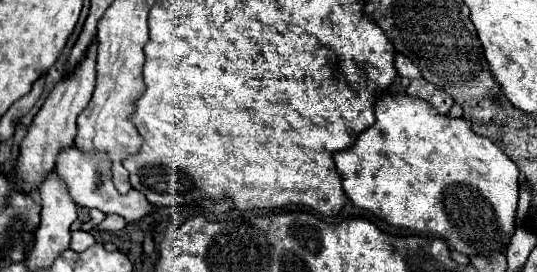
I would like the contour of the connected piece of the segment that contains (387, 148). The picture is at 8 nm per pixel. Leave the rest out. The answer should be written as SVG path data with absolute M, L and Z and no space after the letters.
M384 92L384 96L376 102L376 122L364 130L358 140L342 152L334 154L334 162L336 168L342 176L342 186L348 194L348 198L354 202L354 206L368 210L372 214L376 214L380 220L396 226L396 228L408 228L408 230L416 230L416 232L424 232L424 234L434 234L438 238L442 238L452 250L458 250L466 256L492 256L496 252L506 252L506 246L516 230L514 220L516 220L516 202L518 202L518 166L506 158L506 154L488 138L478 136L472 132L472 124L464 118L448 118L448 116L440 116L428 102L420 100L420 98L410 98L406 94L390 94Z

